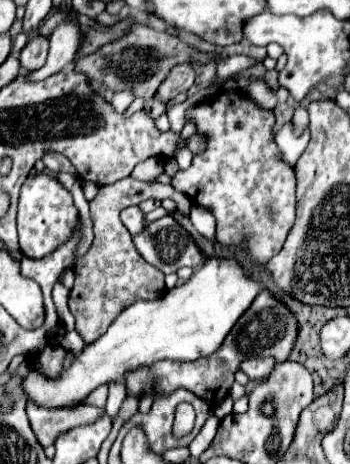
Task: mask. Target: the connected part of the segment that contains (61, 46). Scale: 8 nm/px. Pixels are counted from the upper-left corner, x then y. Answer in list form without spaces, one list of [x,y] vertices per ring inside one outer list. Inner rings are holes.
[[[68,17],[66,23],[58,25],[50,37],[50,53],[48,61],[42,69],[26,73],[28,81],[42,81],[54,73],[58,73],[64,65],[72,63],[76,59],[76,53],[82,45],[84,33],[80,31],[80,25]]]

